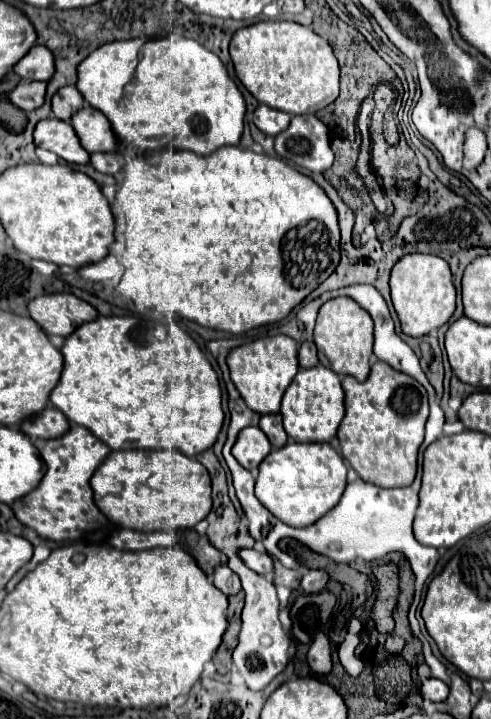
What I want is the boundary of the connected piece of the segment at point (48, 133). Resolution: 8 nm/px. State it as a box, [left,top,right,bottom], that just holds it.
[33,118,89,164]

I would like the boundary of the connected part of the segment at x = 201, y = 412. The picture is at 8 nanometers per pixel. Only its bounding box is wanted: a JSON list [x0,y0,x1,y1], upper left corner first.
[49,316,223,456]

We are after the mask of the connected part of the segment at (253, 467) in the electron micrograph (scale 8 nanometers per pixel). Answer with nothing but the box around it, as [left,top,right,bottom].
[233,426,271,474]

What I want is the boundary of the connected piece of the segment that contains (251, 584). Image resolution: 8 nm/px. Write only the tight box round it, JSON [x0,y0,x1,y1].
[229,554,292,690]

